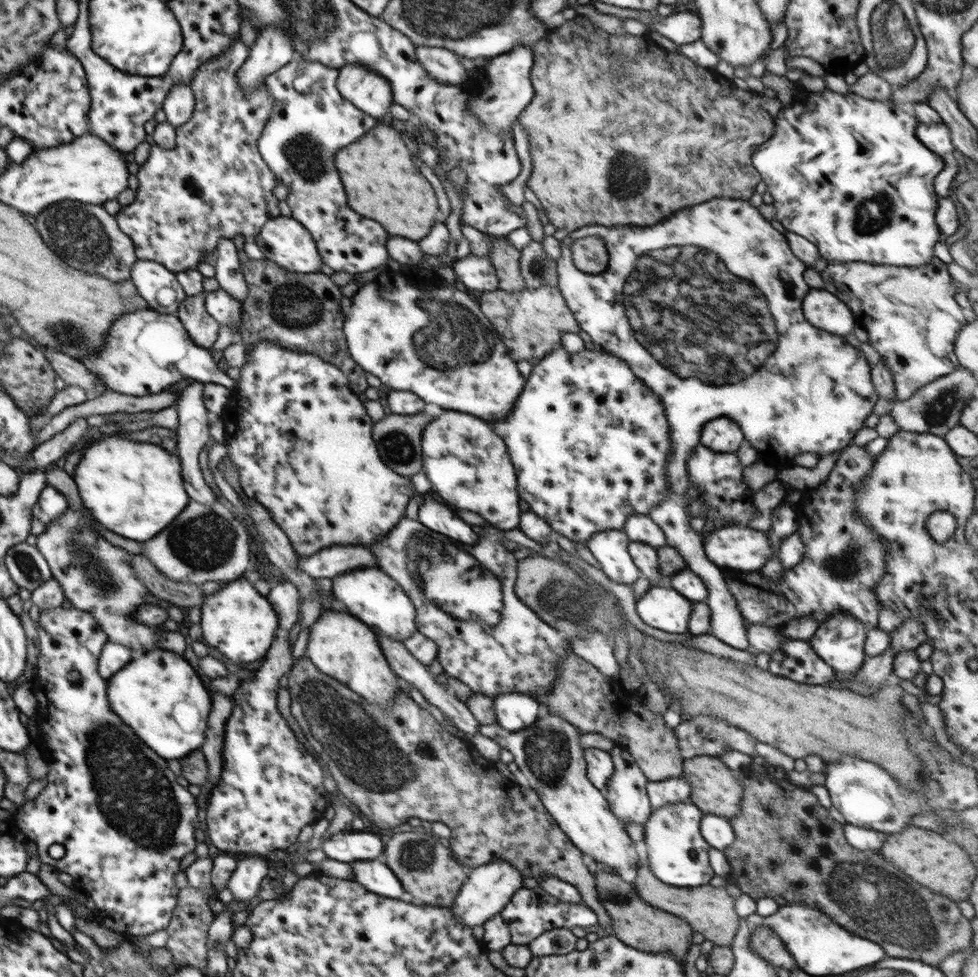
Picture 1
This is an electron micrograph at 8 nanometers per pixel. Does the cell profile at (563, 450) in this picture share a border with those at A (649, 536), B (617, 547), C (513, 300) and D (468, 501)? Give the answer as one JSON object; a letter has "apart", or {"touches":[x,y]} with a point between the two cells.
{"A":{"touches":[632,514]},"B":{"touches":[601,531]},"C":{"touches":[545,355]},"D":{"touches":[514,468]}}

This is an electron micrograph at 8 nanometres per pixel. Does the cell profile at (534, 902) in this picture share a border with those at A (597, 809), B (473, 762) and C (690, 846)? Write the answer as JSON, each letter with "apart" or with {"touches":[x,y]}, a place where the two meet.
{"A":"apart","B":{"touches":[593,911]},"C":"apart"}

